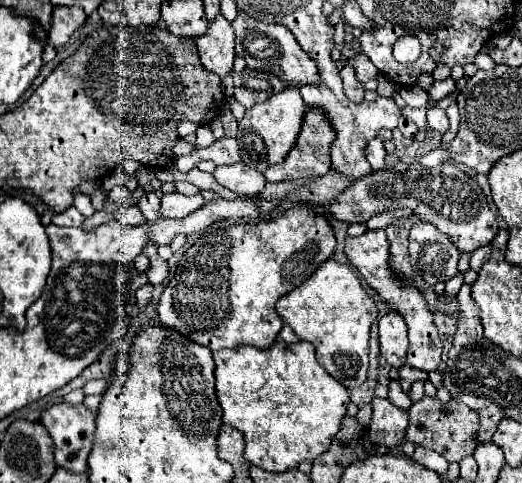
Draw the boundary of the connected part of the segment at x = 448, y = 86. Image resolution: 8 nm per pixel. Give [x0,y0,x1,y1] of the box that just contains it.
[428,77,454,101]

